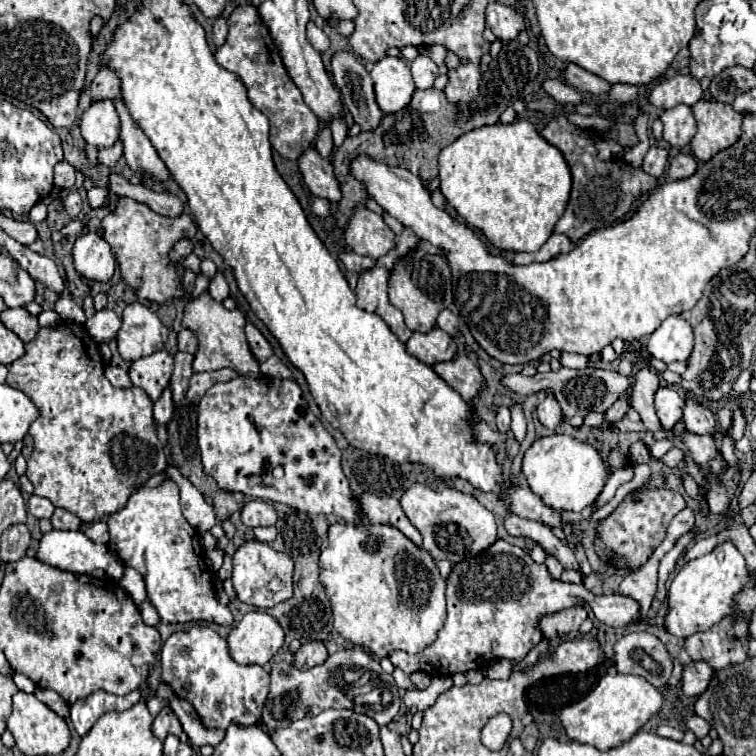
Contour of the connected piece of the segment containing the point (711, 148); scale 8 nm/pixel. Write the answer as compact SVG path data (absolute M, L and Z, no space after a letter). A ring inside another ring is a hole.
M701 99L693 105L693 115L697 119L697 133L691 141L691 151L699 161L709 161L741 137L743 115L733 111L729 103Z

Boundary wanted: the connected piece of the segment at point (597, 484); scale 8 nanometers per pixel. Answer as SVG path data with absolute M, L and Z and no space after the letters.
M569 435L539 437L537 441L533 441L533 445L525 451L521 473L531 491L555 511L581 511L583 507L593 505L609 477L597 449Z

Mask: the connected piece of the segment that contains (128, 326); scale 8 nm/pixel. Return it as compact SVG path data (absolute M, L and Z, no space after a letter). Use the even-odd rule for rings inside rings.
M131 303L125 307L121 317L121 329L117 331L117 351L125 361L137 361L161 351L167 343L167 335L169 331L149 307L141 303Z

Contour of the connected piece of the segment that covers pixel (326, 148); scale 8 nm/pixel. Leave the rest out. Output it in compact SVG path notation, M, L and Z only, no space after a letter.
M329 127L321 129L319 135L317 135L317 141L315 141L315 151L321 155L321 157L329 157L331 151L333 151L333 141L331 141L331 131Z

